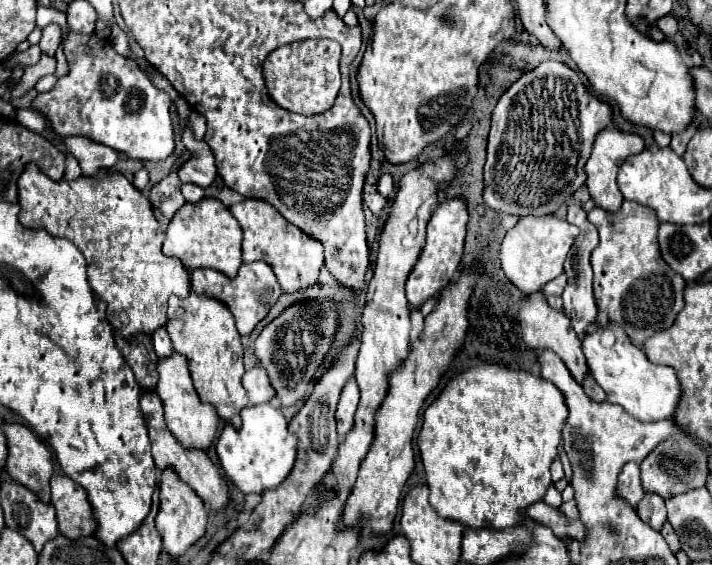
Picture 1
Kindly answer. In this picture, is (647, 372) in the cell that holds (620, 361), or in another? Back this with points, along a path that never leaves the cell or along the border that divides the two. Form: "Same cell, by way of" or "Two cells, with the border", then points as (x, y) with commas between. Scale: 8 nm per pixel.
Same cell, by way of (645, 374)

